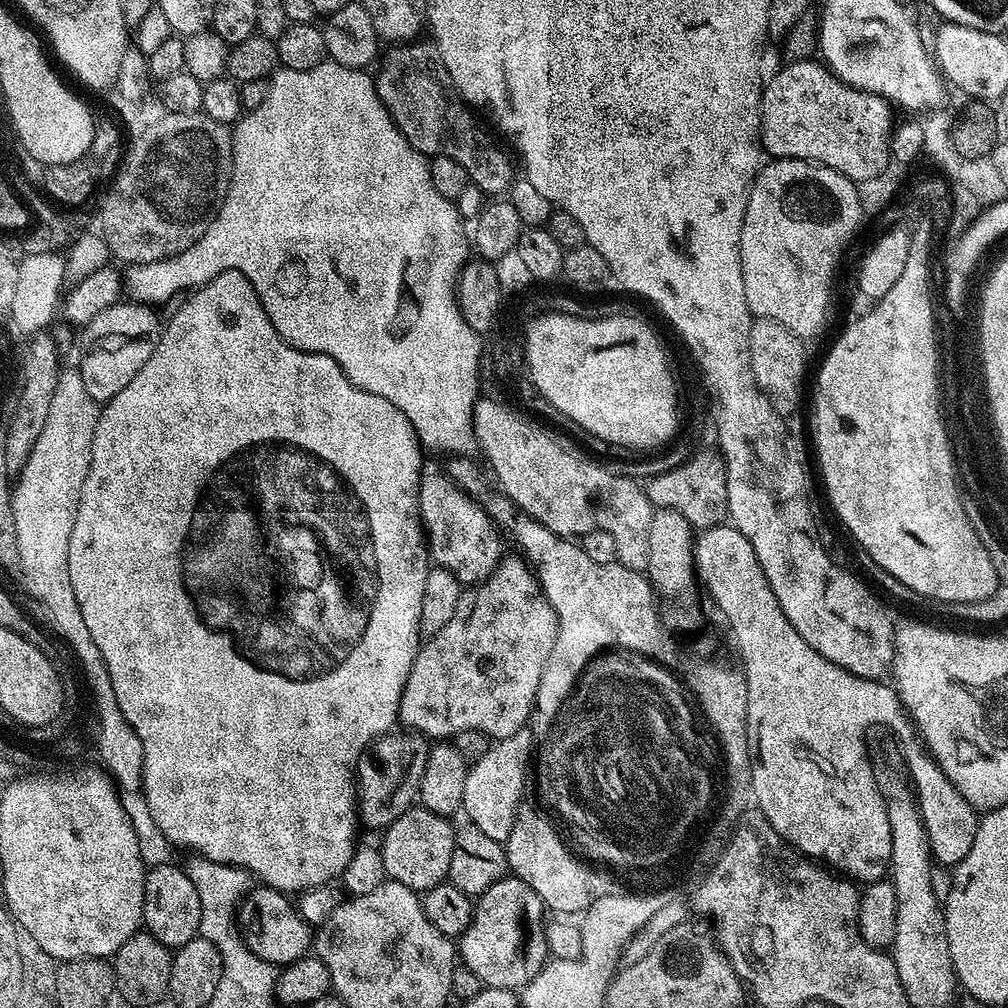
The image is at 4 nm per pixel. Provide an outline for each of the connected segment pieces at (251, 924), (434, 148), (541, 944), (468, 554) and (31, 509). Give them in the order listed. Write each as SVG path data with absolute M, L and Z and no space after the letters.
M267 886L253 887L252 891L240 901L238 909L240 937L258 958L283 966L292 964L309 955L314 944L313 925L307 924L296 910L295 903L277 888Z
M422 39L393 43L389 47L392 49L379 57L380 69L374 72L374 79L382 106L386 106L390 118L398 130L402 130L406 142L410 142L414 150L423 152L429 158L454 158L454 162L466 170L469 181L475 187L477 184L488 198L503 197L514 181L507 154L495 148L491 138L476 125L475 118L471 116L473 113L454 86L435 43Z
M509 874L494 882L475 901L470 926L458 937L458 956L463 967L473 972L481 985L524 989L550 956L544 937L546 920L540 917L540 912L538 894L517 876Z
M447 475L420 477L420 518L424 525L430 556L439 567L450 570L462 586L475 586L496 569L497 529L488 515Z
M61 371L54 398L50 398L50 414L46 414L46 426L42 426L42 434L38 434L38 442L34 442L34 448L26 458L24 468L15 477L14 487L11 489L14 530L17 532L18 552L21 555L19 571L24 574L25 590L45 608L49 621L53 618L68 618L70 612L78 610L78 602L70 586L68 551L78 502L90 470L94 426L99 417L98 402L90 398L79 371Z

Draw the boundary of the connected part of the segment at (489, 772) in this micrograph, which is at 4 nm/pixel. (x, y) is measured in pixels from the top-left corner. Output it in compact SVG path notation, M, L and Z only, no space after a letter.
M520 727L517 733L510 734L505 740L497 740L481 754L477 760L471 761L466 774L466 786L462 790L463 815L482 834L498 841L505 841L510 834L510 826L522 803L520 795L524 792L524 763L534 756L534 737L527 727Z

